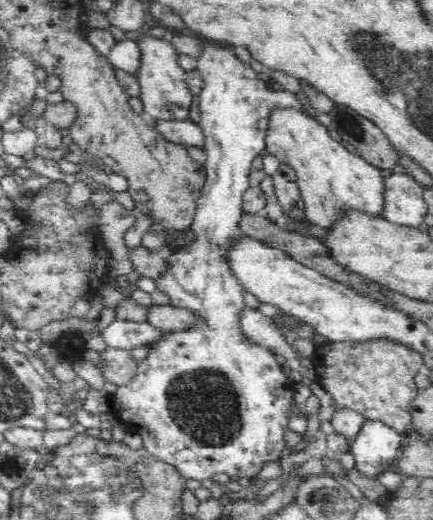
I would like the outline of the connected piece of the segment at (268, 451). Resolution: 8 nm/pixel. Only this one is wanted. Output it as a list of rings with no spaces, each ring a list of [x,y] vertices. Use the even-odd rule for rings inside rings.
[[[205,38],[196,59],[196,70],[201,73],[204,82],[199,97],[199,126],[203,129],[207,146],[203,197],[199,199],[199,209],[190,227],[190,239],[179,253],[168,253],[172,263],[170,270],[158,277],[156,284],[159,291],[170,297],[171,305],[190,307],[208,324],[197,324],[194,330],[169,332],[167,339],[149,346],[150,354],[140,361],[137,377],[129,385],[118,386],[113,394],[111,409],[128,428],[138,430],[147,452],[173,466],[186,480],[204,480],[218,473],[255,480],[267,463],[281,459],[285,449],[283,437],[292,416],[290,407],[294,401],[294,390],[292,381],[283,372],[282,365],[275,362],[270,351],[250,345],[241,336],[243,331],[237,319],[244,305],[244,287],[235,275],[230,253],[234,244],[247,236],[241,227],[245,215],[243,197],[250,188],[252,161],[263,155],[266,149],[270,110],[276,104],[299,108],[302,105],[293,93],[269,91],[264,75],[258,75],[250,63],[241,61],[230,44]]]

